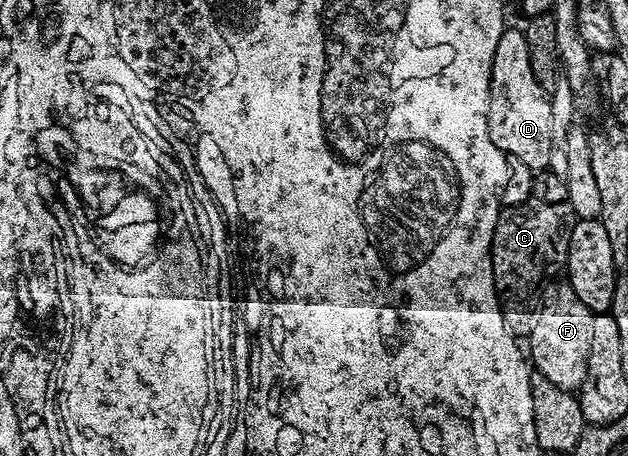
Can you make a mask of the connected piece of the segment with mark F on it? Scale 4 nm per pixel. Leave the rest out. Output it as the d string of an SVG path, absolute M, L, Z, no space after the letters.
M546 283L539 297L537 317L527 337L527 356L536 375L555 382L560 388L577 390L583 378L587 378L587 353L591 351L591 322L595 314L583 306L570 284L553 283Z

